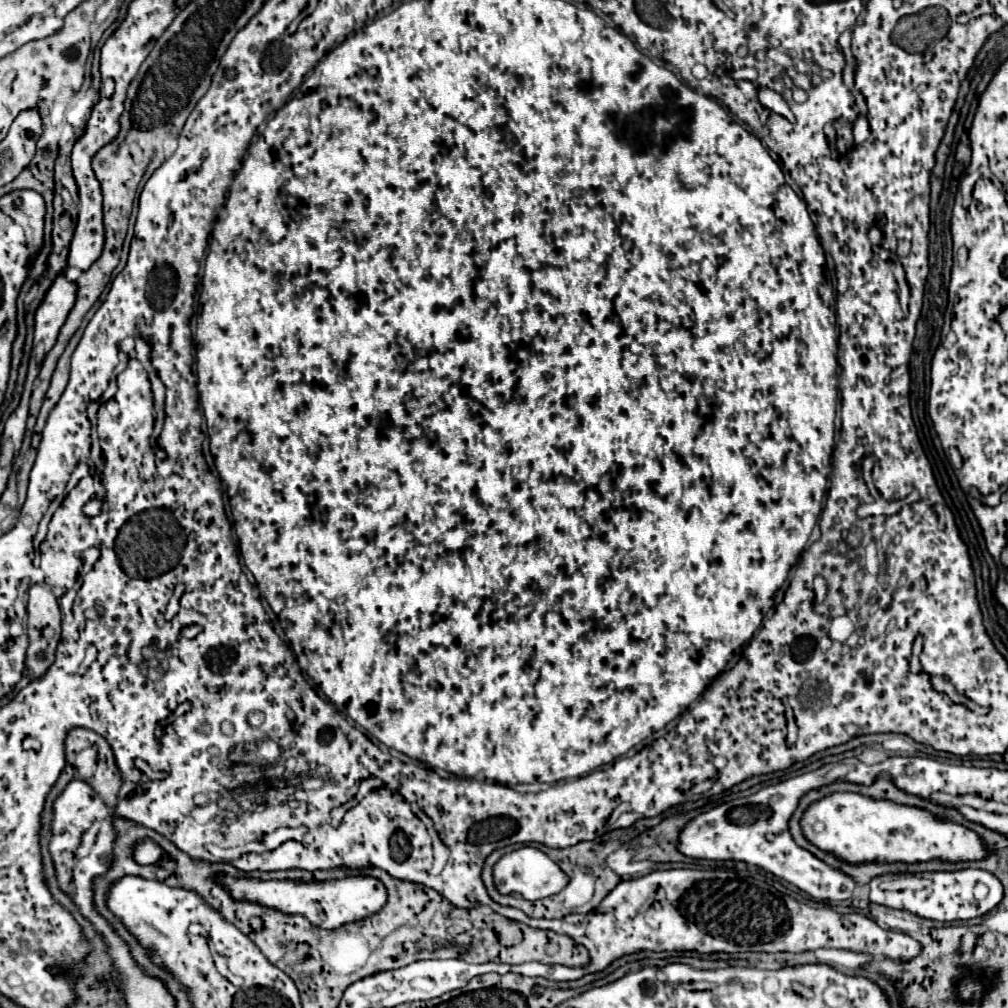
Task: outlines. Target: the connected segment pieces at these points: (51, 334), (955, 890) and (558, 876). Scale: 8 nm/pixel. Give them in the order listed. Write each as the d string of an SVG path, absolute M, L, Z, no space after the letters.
M57 276L43 304L35 312L35 331L41 330L41 338L37 338L35 342L43 342L45 348L51 348L51 344L57 342L57 334L65 324L71 308L75 306L75 300L77 300L77 284L68 281L65 276Z
M967 868L953 872L937 872L931 886L927 886L921 892L913 890L899 890L899 892L883 892L879 890L883 882L893 880L889 876L879 876L871 880L871 888L877 886L877 904L907 910L911 914L917 914L921 918L939 920L939 922L951 922L951 920L971 920L989 914L993 908L999 906L1003 900L1003 884L999 878L986 870Z
M523 846L499 858L493 866L493 880L499 894L521 894L525 900L535 901L559 893L569 882L568 876L545 853L533 846Z

